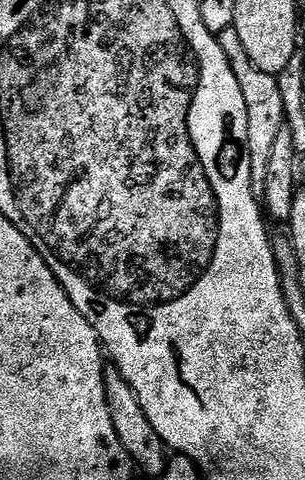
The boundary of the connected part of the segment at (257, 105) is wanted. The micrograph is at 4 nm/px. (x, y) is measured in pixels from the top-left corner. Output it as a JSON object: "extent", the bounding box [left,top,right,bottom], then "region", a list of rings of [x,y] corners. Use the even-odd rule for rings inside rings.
{"extent":[218,26,285,193],"region":[[[230,26],[219,32],[218,38],[222,45],[222,53],[226,53],[226,61],[230,61],[230,69],[234,69],[234,77],[238,77],[238,85],[242,85],[242,97],[246,101],[246,137],[250,149],[252,190],[260,193],[265,190],[274,143],[285,124],[280,80],[270,73],[262,73],[262,69],[258,69],[258,65],[250,61],[250,56],[246,54],[235,27]]]}

